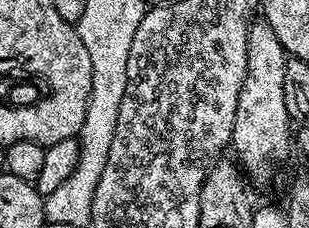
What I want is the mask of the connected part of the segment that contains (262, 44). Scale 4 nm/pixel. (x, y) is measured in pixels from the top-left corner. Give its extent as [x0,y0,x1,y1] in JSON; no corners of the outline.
[231,21,291,186]

